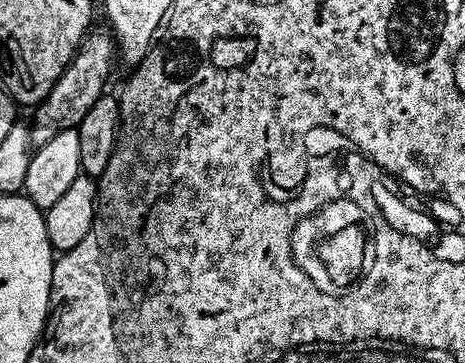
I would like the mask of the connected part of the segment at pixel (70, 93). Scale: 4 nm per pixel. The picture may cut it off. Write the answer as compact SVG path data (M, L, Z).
M91 30L86 34L85 41L78 46L73 61L67 70L63 70L51 94L47 94L47 98L36 105L34 112L37 113L31 119L29 129L34 145L51 142L51 138L63 130L77 129L79 122L83 122L83 117L87 115L87 110L91 110L91 106L95 106L95 102L106 91L105 79L112 74L113 56L115 60L117 55L117 45L108 31Z

